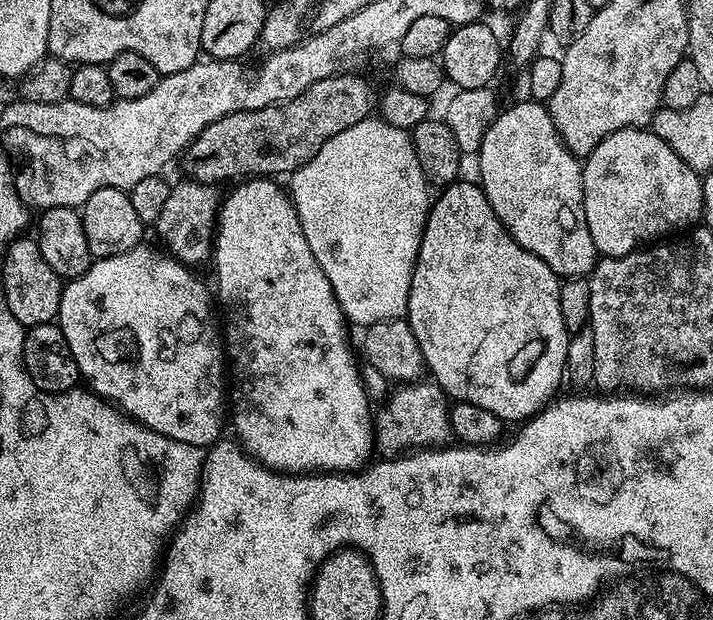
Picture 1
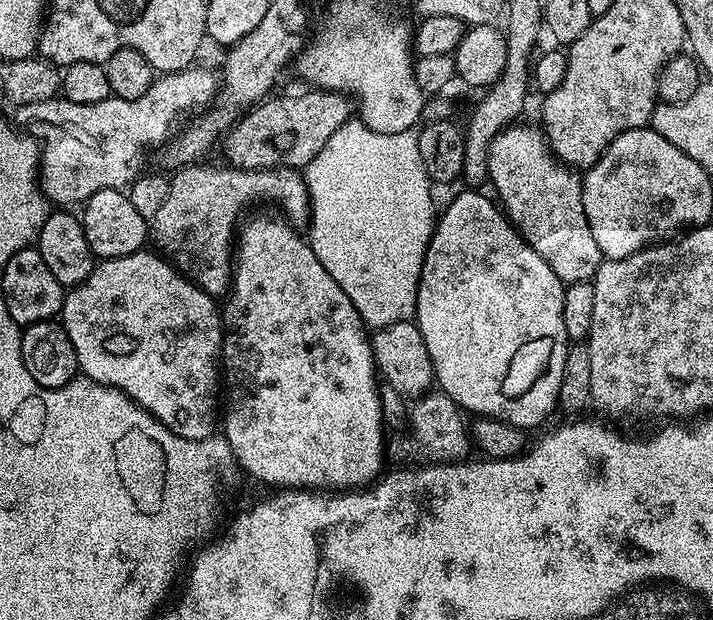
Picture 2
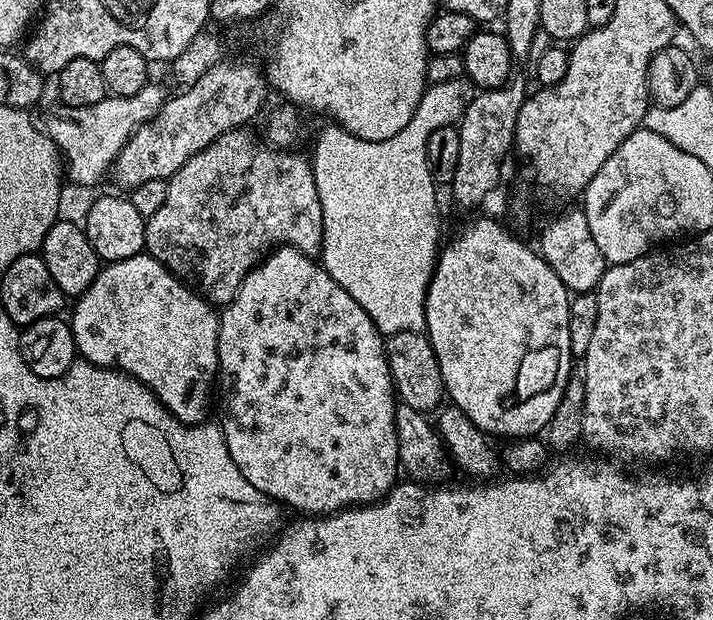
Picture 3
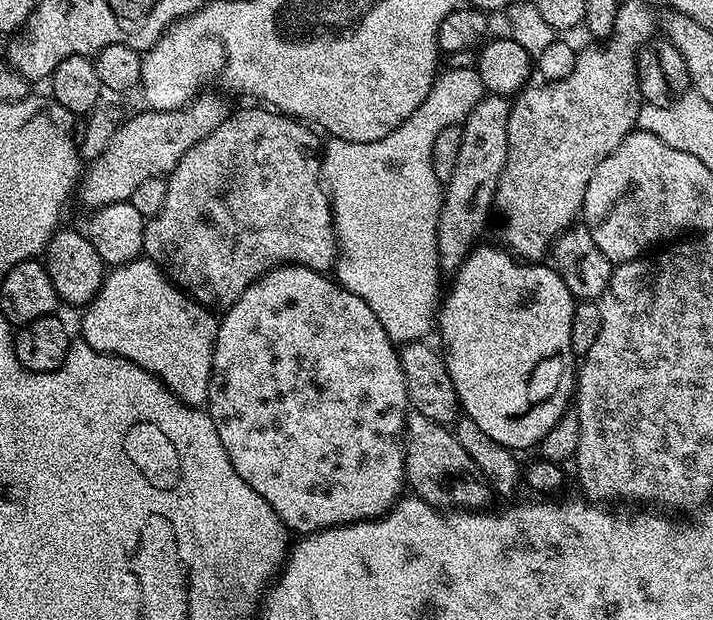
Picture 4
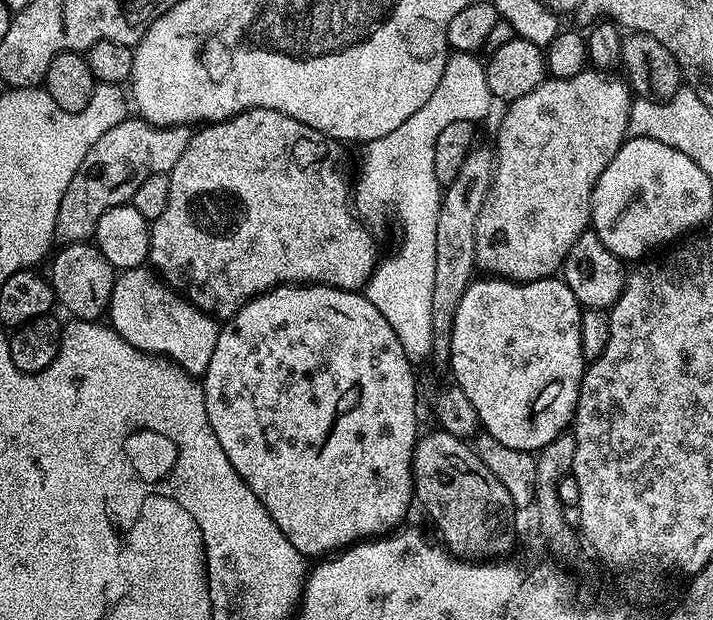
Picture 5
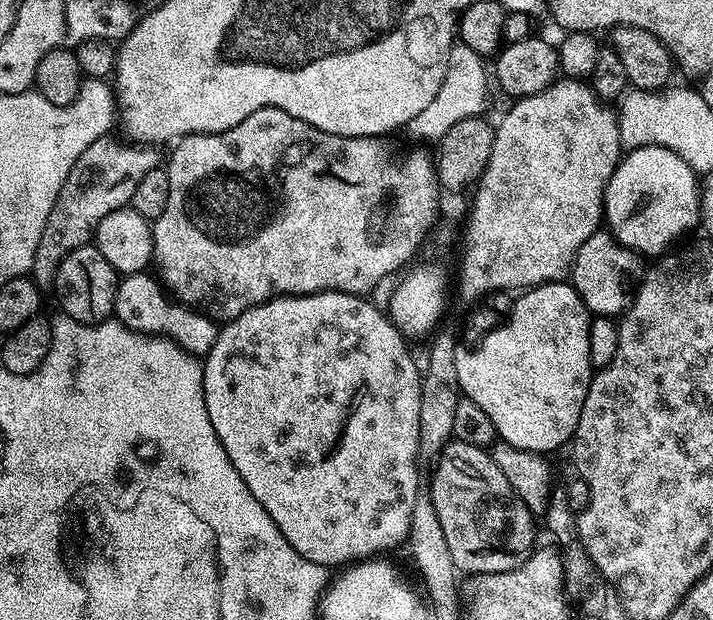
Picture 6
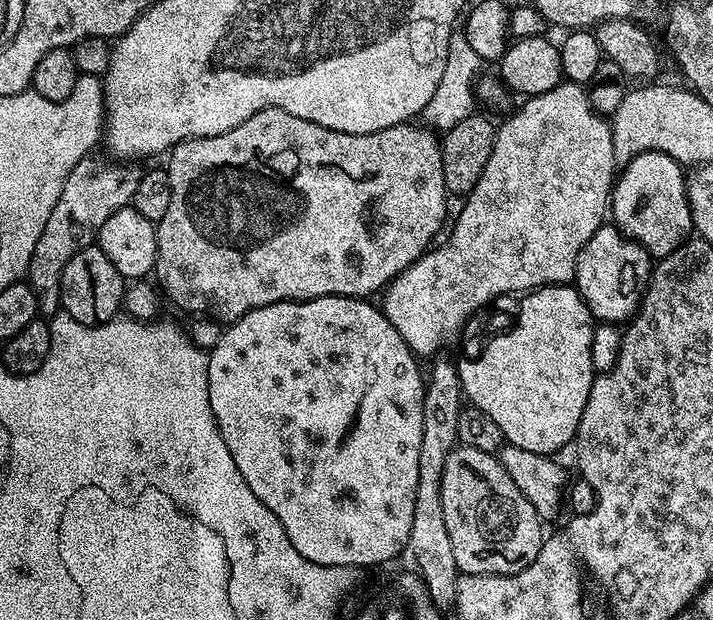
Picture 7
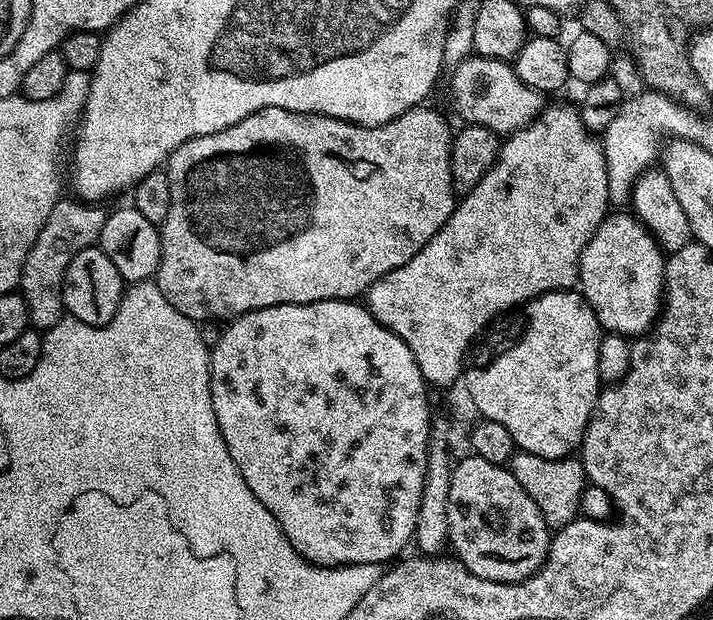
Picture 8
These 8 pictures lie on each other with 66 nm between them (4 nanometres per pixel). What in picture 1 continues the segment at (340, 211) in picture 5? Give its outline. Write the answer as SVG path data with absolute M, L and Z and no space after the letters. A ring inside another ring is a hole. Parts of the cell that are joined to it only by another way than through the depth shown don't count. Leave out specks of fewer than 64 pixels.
M189 178L182 180L181 184L178 182L172 184L170 198L166 198L162 214L158 214L154 231L160 235L161 242L165 244L163 247L181 264L207 265L214 252L214 237L222 196L221 193L216 193L217 189L211 184L200 184Z

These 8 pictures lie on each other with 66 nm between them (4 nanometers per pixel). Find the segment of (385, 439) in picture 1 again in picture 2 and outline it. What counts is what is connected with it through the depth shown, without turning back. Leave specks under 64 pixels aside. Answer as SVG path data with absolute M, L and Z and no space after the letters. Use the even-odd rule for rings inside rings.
M429 390L411 405L407 423L412 424L412 437L396 436L387 441L389 457L400 460L403 456L421 456L424 462L459 462L473 455L474 441L466 427L465 413L450 398L439 390Z

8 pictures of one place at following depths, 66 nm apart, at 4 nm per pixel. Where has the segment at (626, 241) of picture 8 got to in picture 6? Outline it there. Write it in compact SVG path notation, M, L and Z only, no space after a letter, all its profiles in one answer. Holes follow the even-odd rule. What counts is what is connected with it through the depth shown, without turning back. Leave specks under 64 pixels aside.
M598 230L590 234L586 242L582 242L578 254L573 258L570 283L582 298L584 305L588 307L589 313L616 318L630 303L630 297L634 292L634 277L641 271L639 262L641 263L637 253L629 248L623 248L612 237L611 232ZM632 275L634 275L633 280Z

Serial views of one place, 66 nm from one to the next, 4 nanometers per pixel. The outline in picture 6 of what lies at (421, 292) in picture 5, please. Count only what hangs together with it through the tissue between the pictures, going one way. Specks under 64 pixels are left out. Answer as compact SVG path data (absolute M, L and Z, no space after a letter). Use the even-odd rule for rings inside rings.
M459 42L453 43L450 50L450 62L446 66L446 78L442 78L442 86L438 86L438 94L434 94L425 108L406 125L406 132L417 136L420 140L439 142L442 134L454 126L454 122L462 122L462 118L484 116L488 108L488 84L490 88L490 72L484 69L485 57L479 56L470 46Z

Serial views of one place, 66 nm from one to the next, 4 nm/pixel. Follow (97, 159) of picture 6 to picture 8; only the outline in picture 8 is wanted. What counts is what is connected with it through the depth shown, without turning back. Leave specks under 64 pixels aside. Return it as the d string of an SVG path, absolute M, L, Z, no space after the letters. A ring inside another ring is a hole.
M61 198L50 210L50 218L42 226L34 246L30 246L30 254L26 254L26 262L22 266L18 291L24 297L28 307L28 319L36 330L51 330L64 319L64 299L62 286L66 266L84 248L93 247L99 241L100 231L106 215L103 207L93 206L79 198Z

